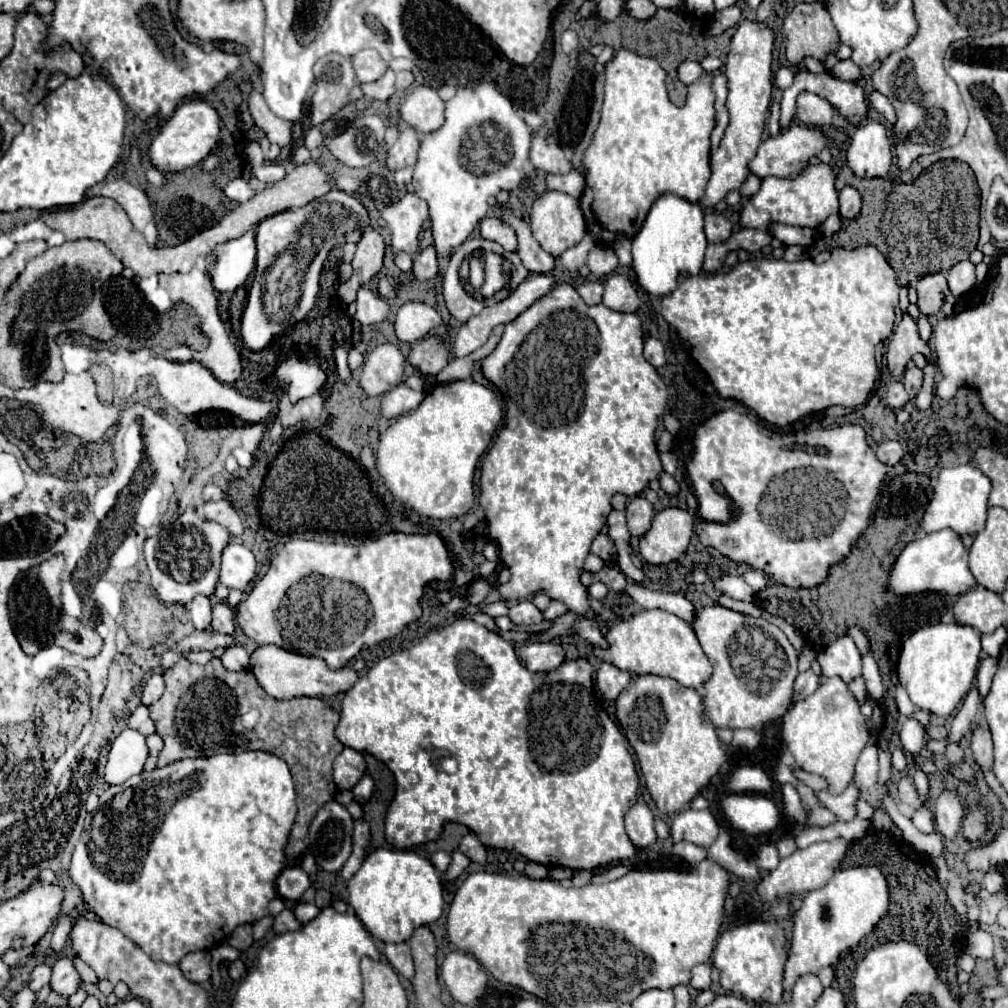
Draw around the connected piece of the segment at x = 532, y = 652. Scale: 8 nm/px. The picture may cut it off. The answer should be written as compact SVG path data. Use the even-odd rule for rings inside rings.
M527 642L519 648L519 658L531 672L551 672L565 660L565 652L557 642Z

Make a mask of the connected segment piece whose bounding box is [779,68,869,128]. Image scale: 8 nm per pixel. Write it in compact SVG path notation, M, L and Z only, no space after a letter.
M799 68L795 72L795 82L783 90L783 98L781 98L781 120L779 120L779 126L781 128L789 128L791 122L793 122L793 116L795 116L795 100L799 96L799 92L813 92L817 96L823 96L827 102L831 102L831 106L849 122L849 124L861 124L867 116L867 110L869 110L869 104L867 104L867 94L865 94L865 88L859 84L859 82L845 82L845 80L839 80L835 78L833 74L829 72L823 72L823 74L813 74L805 68Z

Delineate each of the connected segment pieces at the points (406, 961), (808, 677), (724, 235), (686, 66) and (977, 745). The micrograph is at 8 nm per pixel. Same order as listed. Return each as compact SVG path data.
M401 942L401 944L385 944L383 956L389 960L389 964L407 980L413 980L415 968L413 968L413 960L411 960L411 952L409 952L409 944Z
M811 670L807 672L801 672L795 680L795 686L793 686L793 694L791 694L791 704L799 702L799 700L805 700L807 696L811 696L815 690L819 688L819 676L813 674Z
M719 212L705 214L705 236L709 242L725 242L731 236L731 224Z
M685 60L681 66L679 66L679 80L687 86L691 84L693 80L697 80L701 74L705 74L705 70L697 64L697 62L691 62L691 60Z
M979 724L973 730L971 736L971 750L975 756L975 762L981 768L991 768L993 764L993 740L991 740L991 730L985 724Z

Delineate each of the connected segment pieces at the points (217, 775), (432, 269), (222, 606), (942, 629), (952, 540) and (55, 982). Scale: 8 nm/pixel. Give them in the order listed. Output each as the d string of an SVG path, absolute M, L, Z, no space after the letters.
M247 750L239 754L215 754L209 758L185 758L175 764L169 764L165 768L155 768L153 772L141 772L131 776L127 782L109 786L99 798L99 808L91 814L89 820L85 820L83 834L75 846L69 874L71 880L81 888L83 900L93 910L105 924L121 930L133 944L137 944L151 960L163 960L167 964L179 964L179 960L197 950L211 950L217 946L225 934L239 924L245 922L255 922L263 918L263 908L265 916L269 914L267 904L277 896L275 890L275 880L279 872L285 868L285 854L283 848L289 838L289 830L293 826L293 820L297 816L297 806L295 806L295 788L293 780L289 774L287 764L269 754L269 752L259 752L259 750Z
M429 246L423 252L419 252L413 260L413 268L411 268L411 276L413 280L429 280L437 274L439 266L437 266L437 256L435 256L435 248Z
M219 602L213 606L213 620L207 632L223 632L229 636L235 634L235 614L225 602Z
M955 622L919 628L903 639L897 664L899 684L909 692L909 698L917 708L929 710L937 716L949 716L973 686L979 654L979 632L967 624Z
M939 530L933 534L923 534L903 548L899 558L893 562L889 572L889 592L897 596L921 594L921 592L945 592L963 594L977 586L975 576L967 564L967 548L963 546L959 534L953 530Z
M59 958L53 966L53 974L51 974L51 990L61 994L61 996L71 996L77 988L79 988L79 974L67 964L71 962L71 958Z

